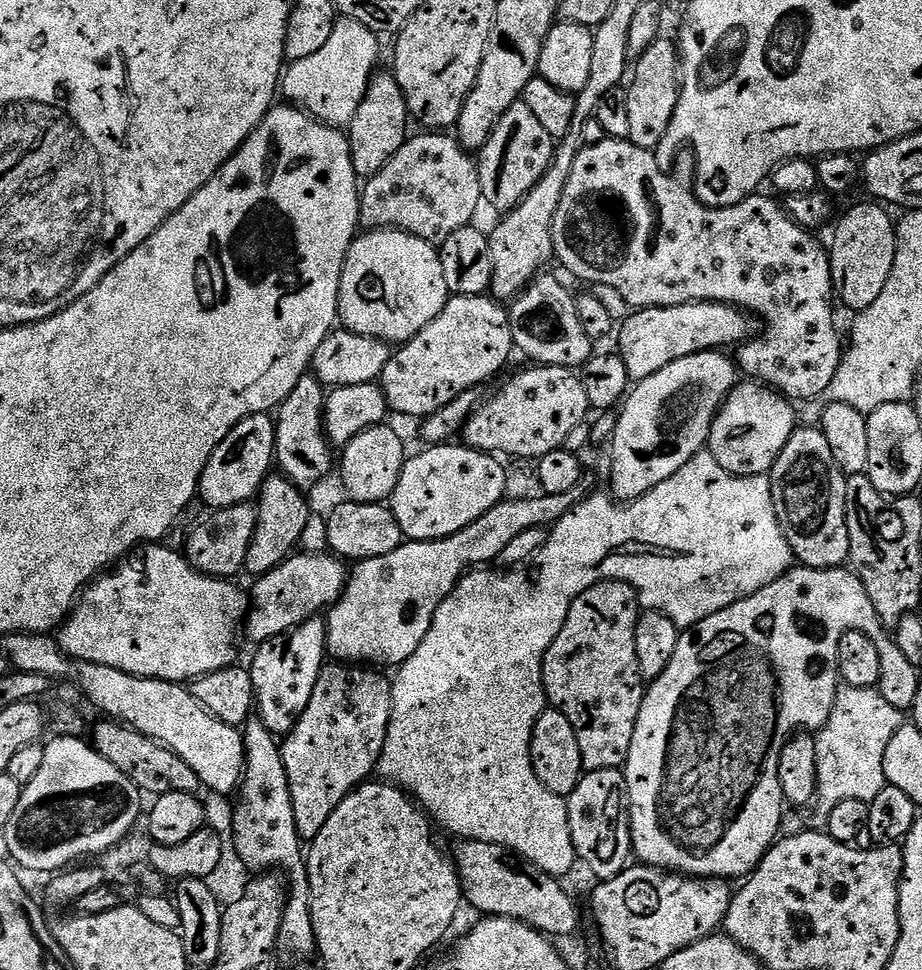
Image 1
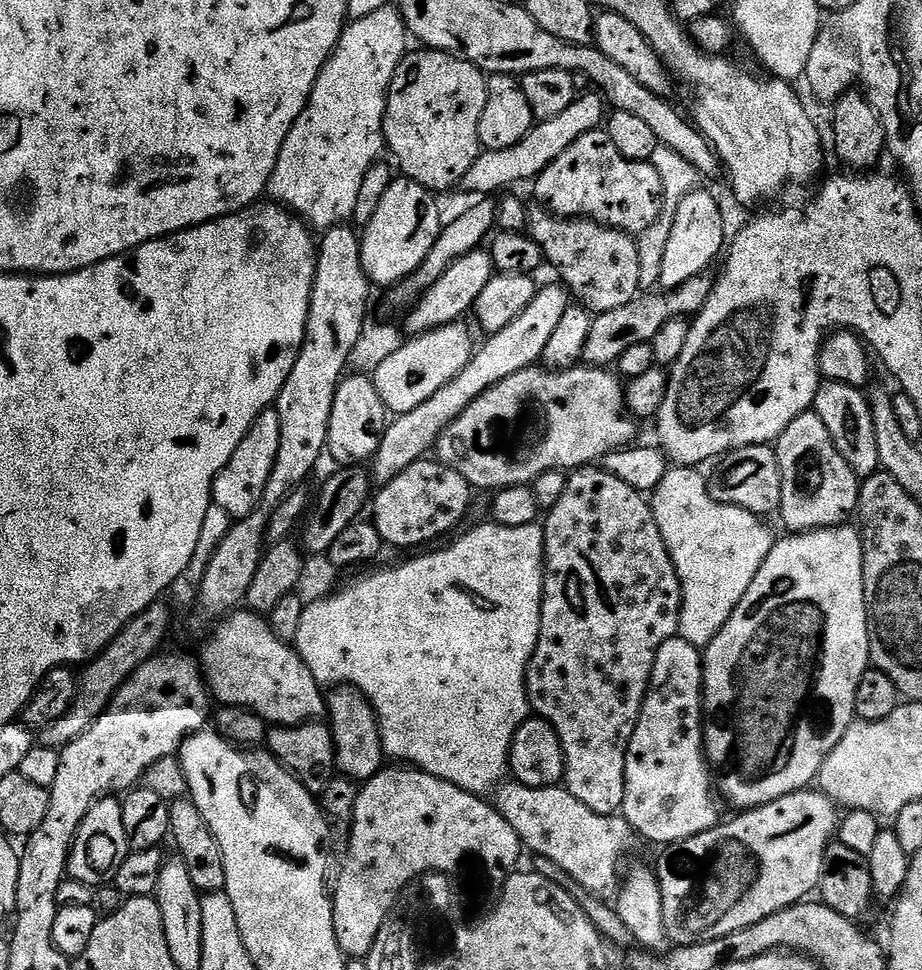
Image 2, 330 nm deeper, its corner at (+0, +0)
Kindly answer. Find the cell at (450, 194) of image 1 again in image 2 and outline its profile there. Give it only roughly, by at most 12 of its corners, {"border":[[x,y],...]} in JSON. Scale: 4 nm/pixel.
{"border":[[588,90],[510,150],[481,151],[462,188],[488,198],[535,181],[606,120]]}

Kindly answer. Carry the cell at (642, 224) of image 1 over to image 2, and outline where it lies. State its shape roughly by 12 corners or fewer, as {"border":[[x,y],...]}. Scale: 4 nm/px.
{"border":[[582,134],[534,181],[553,216],[639,234],[662,178]]}

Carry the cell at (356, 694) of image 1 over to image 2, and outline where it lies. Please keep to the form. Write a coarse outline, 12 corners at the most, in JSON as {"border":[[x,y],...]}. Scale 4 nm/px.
{"border":[[351,684],[326,696],[336,768],[356,782],[386,757],[371,702]]}

